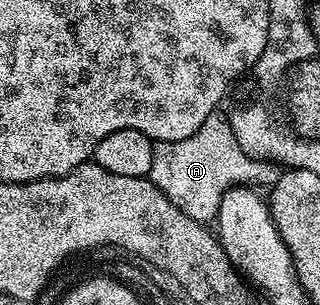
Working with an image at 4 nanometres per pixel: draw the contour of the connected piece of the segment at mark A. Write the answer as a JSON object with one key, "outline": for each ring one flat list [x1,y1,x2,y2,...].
{"outline":[[216,110,205,118,205,122,201,122,201,130,197,130,197,134,189,134,189,138,181,138,177,142,154,141,149,179,163,191,169,202,173,202,173,206,177,206,177,210,189,214,189,218,194,220,211,222,219,215,221,198,231,188,258,186,269,190,281,182,284,171,281,164,254,160,245,154,233,136,228,113]]}

